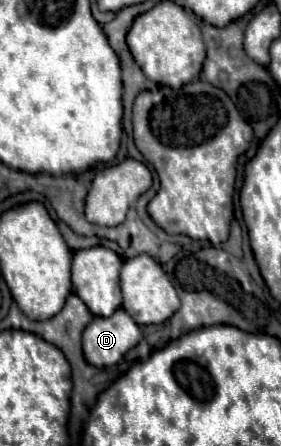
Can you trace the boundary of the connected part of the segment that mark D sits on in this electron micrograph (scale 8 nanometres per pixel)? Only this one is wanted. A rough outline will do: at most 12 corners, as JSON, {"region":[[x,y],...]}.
{"region":[[124,311],[94,317],[82,351],[90,365],[116,365],[140,341]]}

